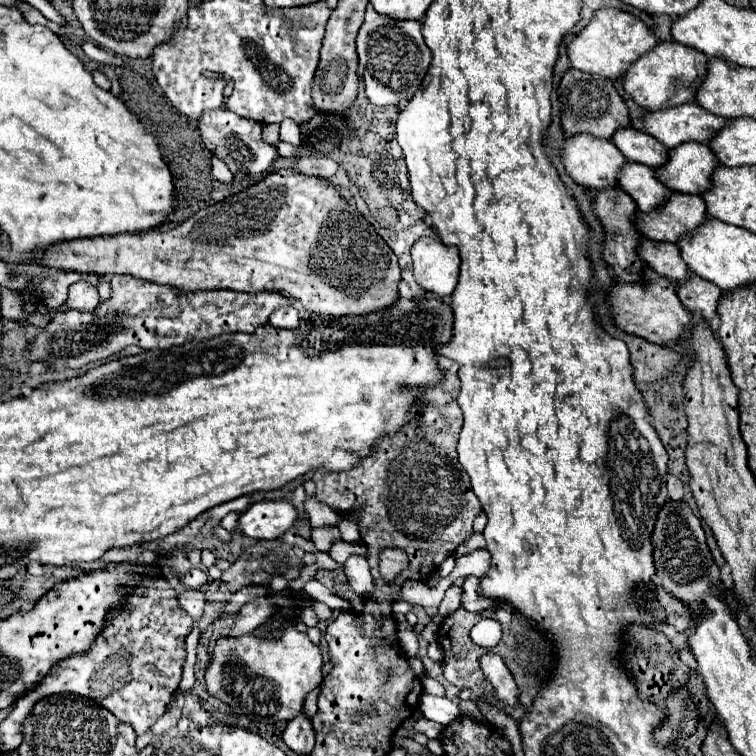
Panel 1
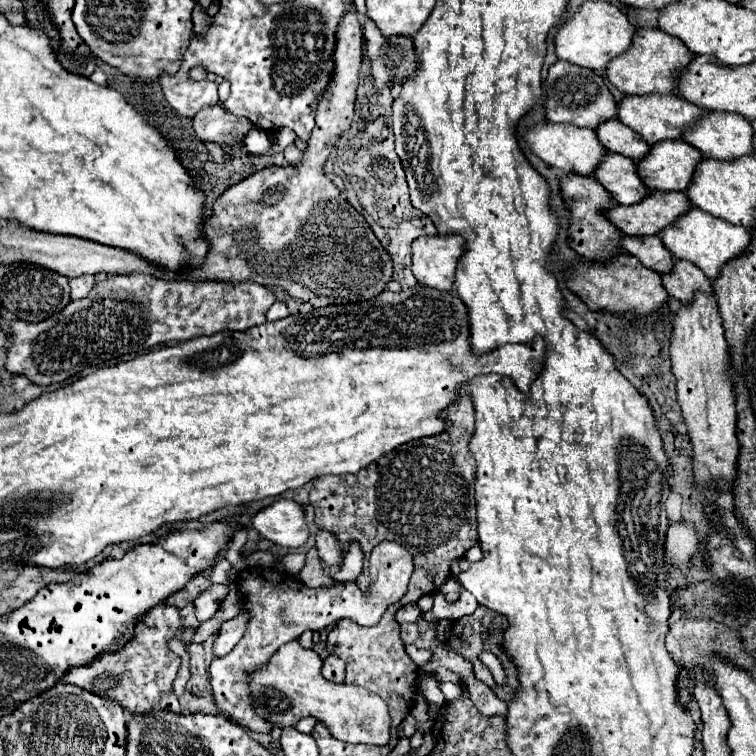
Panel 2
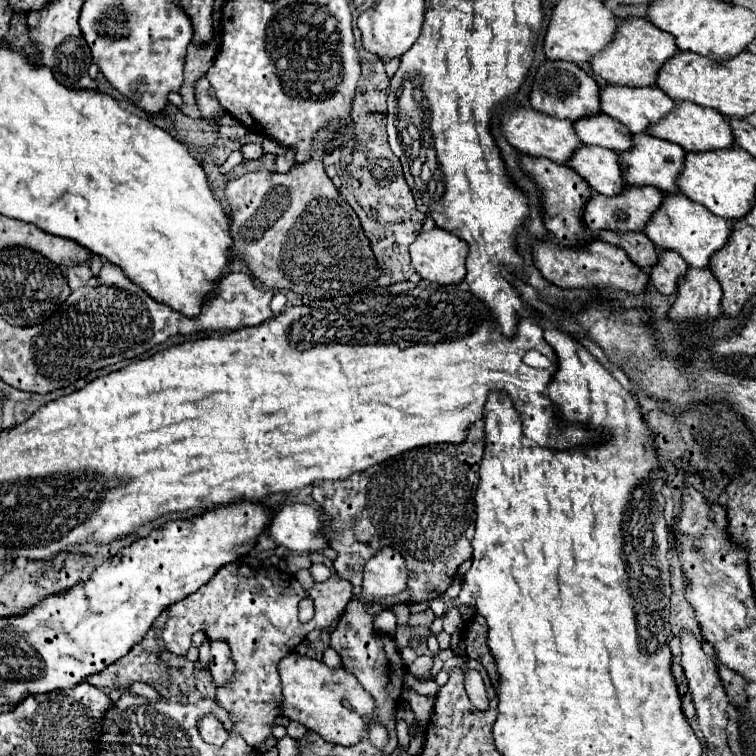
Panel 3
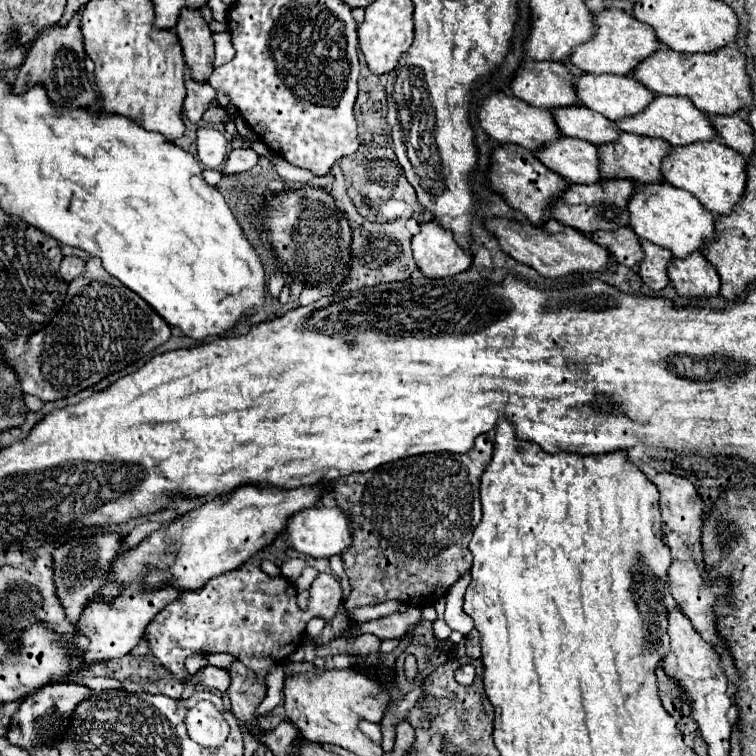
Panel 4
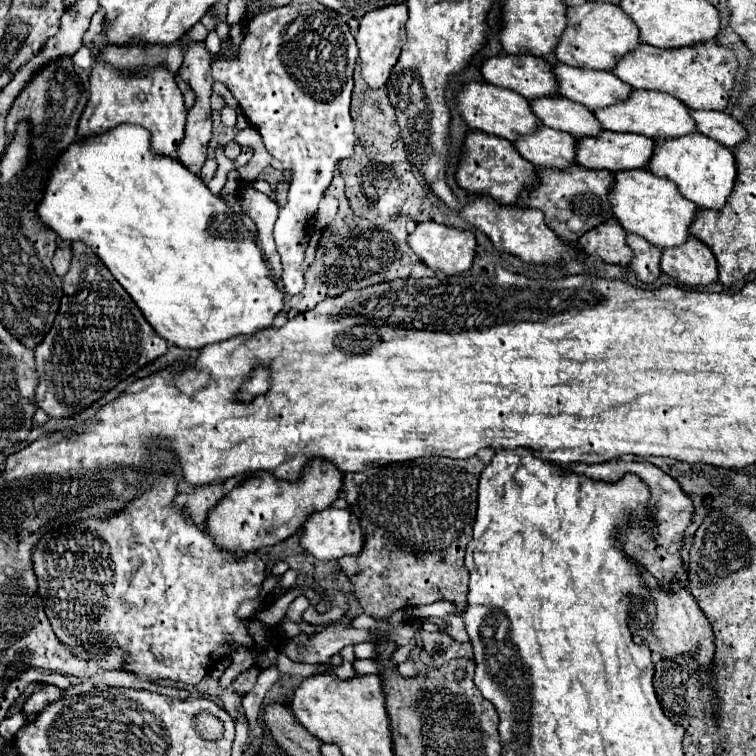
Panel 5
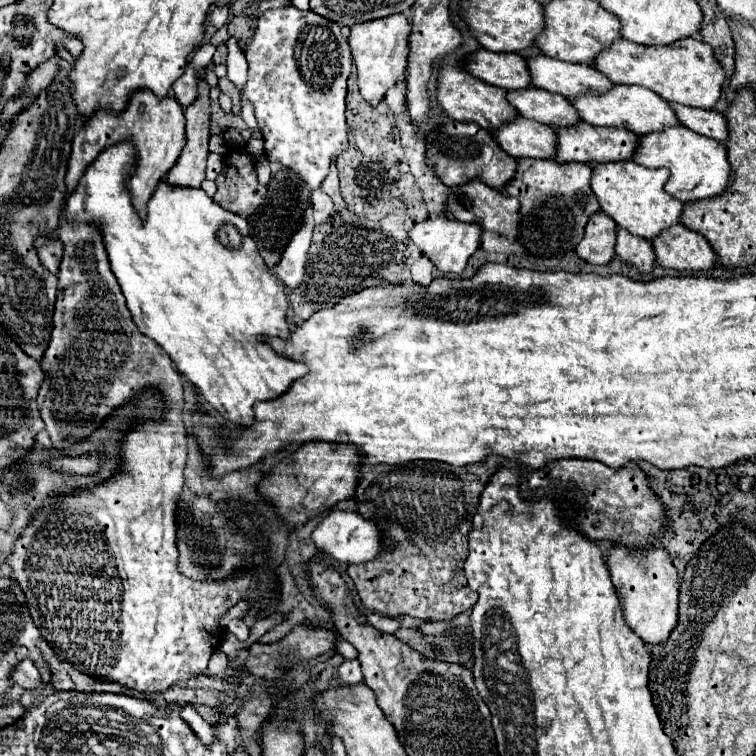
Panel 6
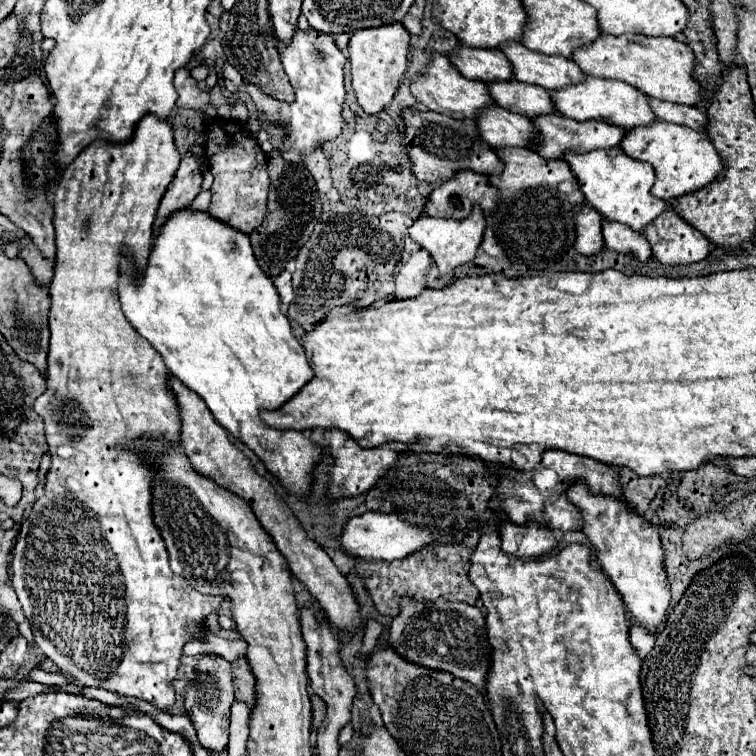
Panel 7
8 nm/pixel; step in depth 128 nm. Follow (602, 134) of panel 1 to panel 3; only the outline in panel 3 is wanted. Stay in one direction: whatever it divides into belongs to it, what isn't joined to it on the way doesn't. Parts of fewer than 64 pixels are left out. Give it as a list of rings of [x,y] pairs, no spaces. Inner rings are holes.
[[[546,60],[534,76],[530,104],[538,112],[544,112],[544,114],[560,118],[560,120],[570,120],[570,122],[576,122],[580,118],[588,118],[588,116],[596,116],[602,112],[598,82],[594,78],[590,78],[590,74],[586,70],[582,70],[580,66],[576,66],[572,62]]]

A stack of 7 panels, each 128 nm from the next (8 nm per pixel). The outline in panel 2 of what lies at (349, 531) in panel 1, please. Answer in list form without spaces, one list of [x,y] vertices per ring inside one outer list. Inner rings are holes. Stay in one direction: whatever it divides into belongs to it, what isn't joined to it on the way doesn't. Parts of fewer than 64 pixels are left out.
[[[354,540],[340,566],[340,572],[334,574],[334,580],[336,582],[356,582],[356,578],[362,572],[362,564],[364,564],[364,552],[362,552],[360,542]]]

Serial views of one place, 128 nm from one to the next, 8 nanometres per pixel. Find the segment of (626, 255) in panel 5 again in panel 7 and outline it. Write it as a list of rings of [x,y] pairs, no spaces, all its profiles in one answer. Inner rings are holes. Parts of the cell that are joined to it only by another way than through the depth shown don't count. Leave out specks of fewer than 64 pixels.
[[[582,204],[576,210],[576,242],[574,248],[582,256],[594,256],[604,248],[602,240],[602,214],[590,204]]]

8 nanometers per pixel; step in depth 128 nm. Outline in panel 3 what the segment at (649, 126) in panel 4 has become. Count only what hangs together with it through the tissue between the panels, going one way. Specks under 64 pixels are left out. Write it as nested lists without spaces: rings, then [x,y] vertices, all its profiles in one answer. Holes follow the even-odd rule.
[[[680,102],[678,108],[674,112],[670,112],[670,116],[660,120],[660,124],[654,124],[648,132],[658,136],[658,138],[664,138],[664,140],[670,140],[670,142],[682,146],[686,152],[726,150],[726,148],[734,146],[734,134],[732,134],[728,118],[724,118],[716,110],[704,108],[704,106],[696,106],[692,102]]]

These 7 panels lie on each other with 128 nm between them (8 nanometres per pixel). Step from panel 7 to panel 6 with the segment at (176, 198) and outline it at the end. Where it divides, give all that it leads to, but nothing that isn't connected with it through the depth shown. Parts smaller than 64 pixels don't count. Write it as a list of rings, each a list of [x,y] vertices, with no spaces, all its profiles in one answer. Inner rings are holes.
[[[198,76],[198,98],[184,110],[186,114],[186,146],[180,158],[168,172],[168,184],[200,188],[206,170],[206,158],[210,154],[210,86],[206,76]]]

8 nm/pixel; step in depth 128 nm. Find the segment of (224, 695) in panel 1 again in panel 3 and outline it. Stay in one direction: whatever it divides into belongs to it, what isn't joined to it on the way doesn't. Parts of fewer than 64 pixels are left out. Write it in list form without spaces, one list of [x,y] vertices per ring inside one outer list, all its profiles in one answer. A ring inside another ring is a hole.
[[[290,652],[278,664],[278,674],[282,680],[282,704],[280,714],[284,718],[296,720],[306,728],[318,732],[324,740],[342,746],[354,746],[362,740],[368,740],[376,748],[384,748],[388,744],[388,732],[384,726],[366,726],[364,716],[376,710],[376,702],[370,692],[362,688],[362,684],[348,674],[344,668],[332,670],[324,662],[316,658],[302,656],[298,652]]]

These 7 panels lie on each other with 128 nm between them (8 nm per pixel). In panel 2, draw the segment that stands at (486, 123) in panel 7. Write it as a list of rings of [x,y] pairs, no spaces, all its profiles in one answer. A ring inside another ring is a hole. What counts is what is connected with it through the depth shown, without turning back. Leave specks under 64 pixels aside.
[[[610,152],[604,158],[604,164],[596,168],[594,178],[600,180],[604,188],[610,188],[612,196],[616,196],[620,204],[638,204],[650,194],[636,170],[636,162],[620,154]]]

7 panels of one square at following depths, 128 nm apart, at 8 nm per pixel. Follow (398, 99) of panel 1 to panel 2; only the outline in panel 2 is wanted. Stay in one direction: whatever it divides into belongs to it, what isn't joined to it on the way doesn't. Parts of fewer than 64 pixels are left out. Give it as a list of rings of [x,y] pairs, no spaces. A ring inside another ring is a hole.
[[[364,10],[364,54],[370,58],[370,76],[376,92],[382,92],[384,88],[390,88],[392,84],[402,84],[406,78],[414,76],[418,70],[418,56],[416,48],[410,36],[380,36],[380,28],[368,18]]]

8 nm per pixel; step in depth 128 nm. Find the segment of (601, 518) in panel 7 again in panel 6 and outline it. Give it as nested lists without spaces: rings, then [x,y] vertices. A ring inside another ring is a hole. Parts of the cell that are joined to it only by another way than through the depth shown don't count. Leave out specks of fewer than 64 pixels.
[[[612,548],[608,552],[608,570],[612,582],[622,592],[624,618],[632,632],[636,632],[646,644],[664,644],[668,642],[672,630],[678,624],[678,574],[672,566],[668,552],[664,548],[650,548],[630,552],[626,548]]]

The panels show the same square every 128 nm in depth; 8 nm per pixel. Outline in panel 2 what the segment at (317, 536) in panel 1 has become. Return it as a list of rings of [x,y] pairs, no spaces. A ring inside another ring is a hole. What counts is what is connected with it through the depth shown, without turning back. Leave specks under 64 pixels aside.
[[[310,548],[306,552],[306,566],[300,570],[300,576],[302,576],[302,582],[310,588],[330,588],[334,586],[336,582],[332,578],[326,578],[324,572],[322,572],[322,564],[316,564],[320,562],[318,558],[318,550],[316,548]]]

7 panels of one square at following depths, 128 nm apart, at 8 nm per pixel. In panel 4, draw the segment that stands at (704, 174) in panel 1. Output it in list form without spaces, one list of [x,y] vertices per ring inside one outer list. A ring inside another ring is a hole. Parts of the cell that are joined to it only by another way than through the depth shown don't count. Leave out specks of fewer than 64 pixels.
[[[620,134],[620,142],[612,144],[602,144],[600,156],[604,156],[604,176],[608,178],[626,178],[642,184],[658,184],[662,182],[662,158],[670,152],[670,144],[660,140],[660,138],[648,138],[648,136],[638,136],[638,134]]]

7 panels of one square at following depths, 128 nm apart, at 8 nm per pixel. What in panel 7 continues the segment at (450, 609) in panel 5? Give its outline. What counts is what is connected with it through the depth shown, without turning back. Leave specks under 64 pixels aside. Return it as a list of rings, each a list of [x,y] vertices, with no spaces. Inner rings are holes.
[[[369,620],[367,623],[367,629],[363,637],[362,652],[369,653],[373,650],[373,647],[377,644],[378,638],[381,635],[383,627],[375,620]]]

